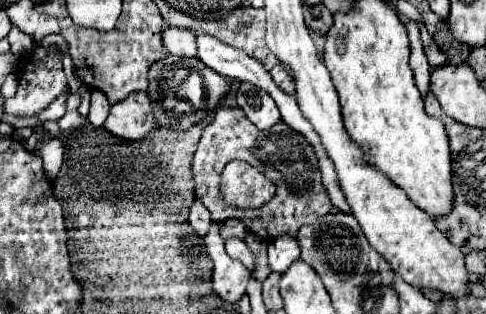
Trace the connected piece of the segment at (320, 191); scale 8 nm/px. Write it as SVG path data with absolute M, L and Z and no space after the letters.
M221 105L215 111L213 121L203 129L203 135L199 139L197 151L193 155L191 171L195 181L195 197L211 211L211 219L219 225L225 223L229 217L239 217L239 209L231 209L221 201L221 195L217 191L217 177L221 169L232 160L245 160L251 163L257 171L261 171L267 179L271 179L277 187L275 197L265 203L259 209L253 209L245 213L243 223L247 231L255 233L261 239L275 239L279 235L297 235L299 227L307 223L315 223L321 215L327 215L333 207L327 189L321 183L319 175L319 163L313 147L299 135L299 131L291 131L283 121L279 121L275 127L267 131L259 131L247 115L243 115L241 107L227 107Z

